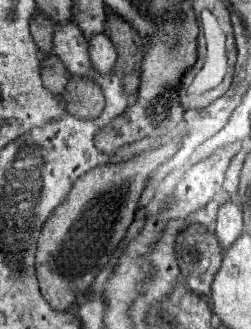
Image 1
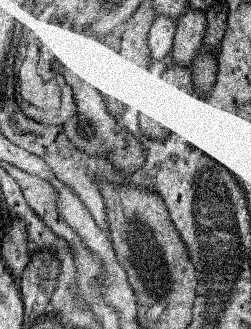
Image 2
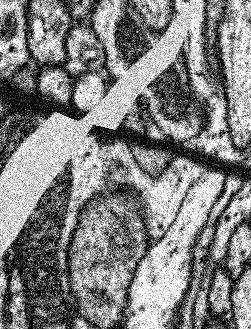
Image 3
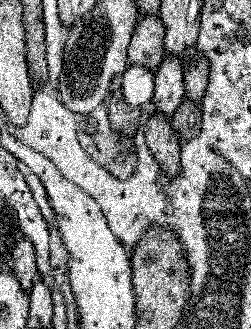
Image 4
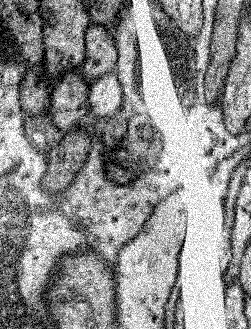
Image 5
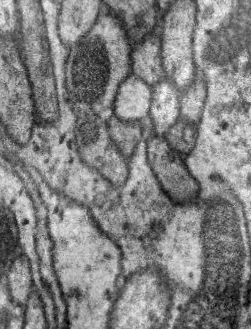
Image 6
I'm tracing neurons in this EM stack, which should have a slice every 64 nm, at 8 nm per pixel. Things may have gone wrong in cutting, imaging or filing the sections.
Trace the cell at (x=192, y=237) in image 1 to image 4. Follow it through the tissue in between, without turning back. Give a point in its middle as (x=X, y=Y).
(x=41, y=307)

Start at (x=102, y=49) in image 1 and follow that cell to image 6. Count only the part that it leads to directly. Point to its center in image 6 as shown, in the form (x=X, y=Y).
(x=133, y=98)

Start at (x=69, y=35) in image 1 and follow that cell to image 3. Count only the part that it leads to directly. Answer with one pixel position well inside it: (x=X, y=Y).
(x=54, y=88)

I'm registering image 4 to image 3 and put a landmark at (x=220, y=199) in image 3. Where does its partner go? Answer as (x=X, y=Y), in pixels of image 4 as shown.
(x=51, y=206)

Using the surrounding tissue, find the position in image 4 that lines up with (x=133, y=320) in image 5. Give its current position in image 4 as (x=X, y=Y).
(x=107, y=318)

